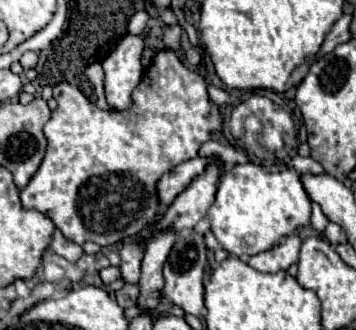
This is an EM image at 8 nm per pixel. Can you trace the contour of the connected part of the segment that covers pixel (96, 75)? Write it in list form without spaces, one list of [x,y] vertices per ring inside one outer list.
[[[92,63],[86,67],[84,75],[88,77],[88,81],[94,85],[94,93],[96,93],[96,105],[100,109],[108,109],[108,103],[104,99],[104,71],[100,63]]]

